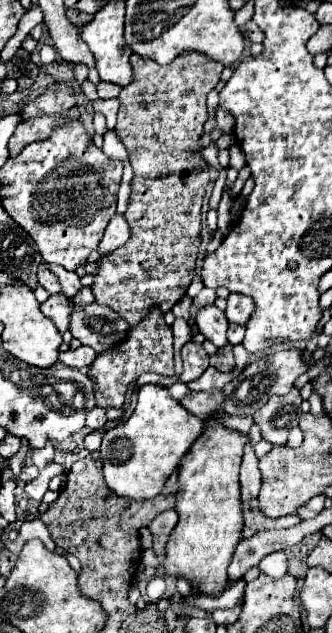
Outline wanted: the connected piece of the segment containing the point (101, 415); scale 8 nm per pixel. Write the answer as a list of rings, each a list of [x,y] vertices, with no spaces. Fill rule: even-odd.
[[[95,407],[93,411],[87,413],[87,429],[89,431],[95,431],[95,429],[103,427],[105,423],[107,423],[107,415],[105,415],[105,411],[101,407]]]

